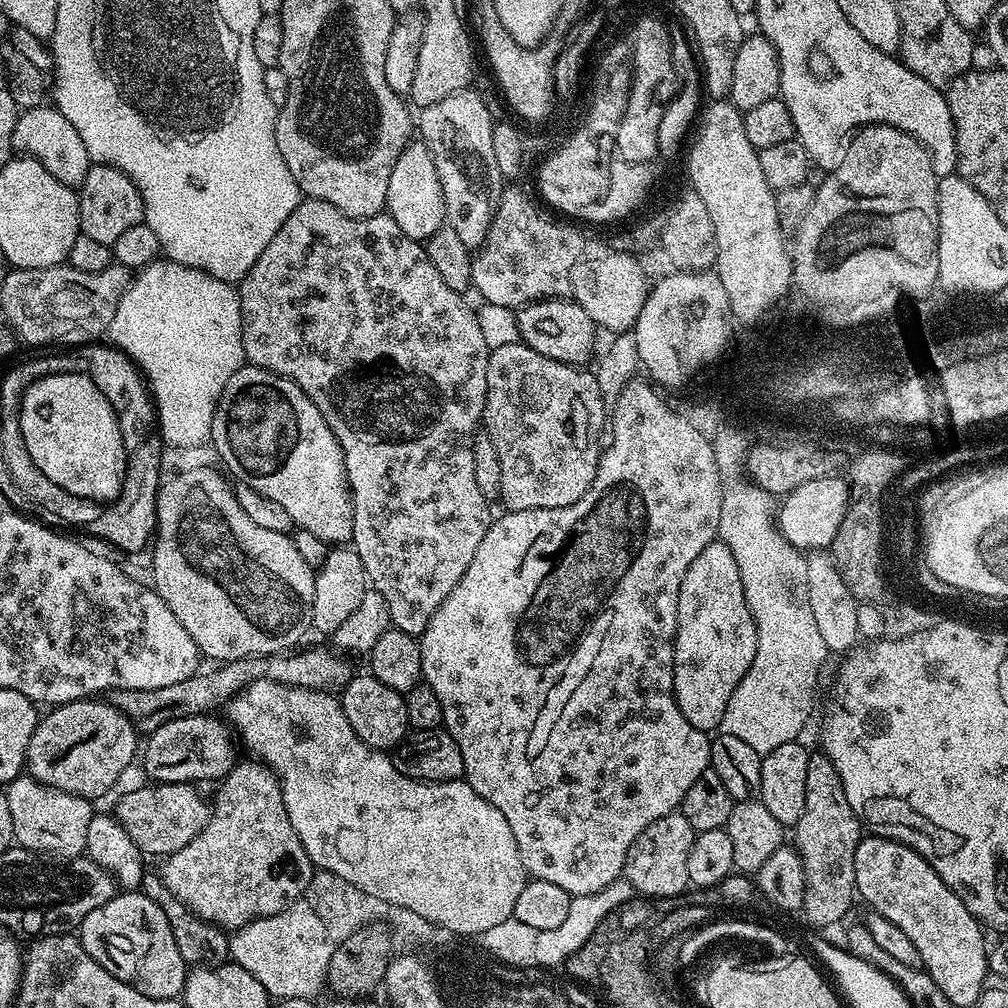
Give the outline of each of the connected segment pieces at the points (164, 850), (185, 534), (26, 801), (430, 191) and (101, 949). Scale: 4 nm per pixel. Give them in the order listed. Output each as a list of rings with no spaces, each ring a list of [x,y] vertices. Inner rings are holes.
[[[149,783],[149,788],[136,788],[116,804],[114,815],[120,825],[134,838],[141,852],[149,857],[173,856],[186,842],[190,842],[206,826],[210,815],[209,805],[195,792],[192,784]]]
[[[188,468],[161,483],[154,533],[156,549],[152,552],[154,591],[174,610],[174,618],[186,626],[190,638],[194,638],[201,653],[212,662],[269,656],[272,652],[295,649],[303,641],[300,639],[309,635],[310,629],[304,622],[300,618],[286,618],[290,612],[260,612],[256,610],[258,600],[254,602],[248,596],[314,596],[316,572],[306,566],[289,533],[265,530],[246,515],[233,485],[228,485],[224,481],[225,473],[220,472],[212,468]]]
[[[27,774],[11,780],[6,785],[6,791],[10,802],[10,818],[14,818],[15,843],[19,847],[53,857],[76,856],[85,851],[86,830],[90,830],[94,815],[93,801],[40,784]]]
[[[409,142],[398,162],[394,162],[394,170],[390,170],[390,186],[386,186],[386,212],[398,226],[402,226],[402,234],[421,242],[427,242],[439,228],[445,227],[442,182],[438,182],[434,158],[423,142]]]
[[[121,891],[106,906],[90,910],[78,935],[86,954],[131,988],[155,1000],[171,1000],[183,993],[186,965],[182,954],[178,954],[174,934],[170,934],[170,922],[143,891]]]

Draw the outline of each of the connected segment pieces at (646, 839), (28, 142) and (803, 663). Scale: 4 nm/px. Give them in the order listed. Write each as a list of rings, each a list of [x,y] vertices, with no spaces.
[[[678,810],[658,818],[658,822],[650,822],[650,826],[646,826],[646,830],[642,830],[642,834],[638,834],[634,842],[630,842],[630,850],[626,850],[623,878],[630,882],[634,892],[641,897],[678,895],[683,888],[689,887],[686,861],[690,858],[690,846],[694,846],[696,834],[690,822],[686,822],[686,818]]]
[[[41,106],[21,111],[16,117],[12,147],[17,153],[46,166],[46,170],[50,170],[50,174],[54,174],[58,182],[68,185],[73,190],[79,189],[84,183],[90,167],[86,146],[82,146],[78,130],[74,130],[70,122],[66,122],[66,118],[55,106]]]
[[[774,536],[772,544],[776,542],[782,548],[736,550],[733,556],[742,582],[744,601],[756,623],[756,653],[750,670],[746,670],[742,682],[738,682],[719,726],[720,732],[734,734],[734,738],[746,742],[746,746],[751,746],[761,754],[778,750],[778,746],[799,737],[799,732],[803,730],[804,723],[812,712],[812,687],[816,684],[816,671],[823,666],[824,659],[830,656],[818,625],[814,622],[814,615],[803,600],[809,559],[785,537]]]

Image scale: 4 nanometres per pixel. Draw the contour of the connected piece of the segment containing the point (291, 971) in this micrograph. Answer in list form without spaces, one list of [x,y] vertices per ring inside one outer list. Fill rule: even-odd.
[[[302,898],[295,904],[286,906],[278,914],[270,914],[266,918],[258,918],[246,926],[235,929],[228,942],[228,951],[231,959],[242,970],[250,973],[268,991],[269,997],[276,1000],[290,998],[306,998],[307,1000],[319,997],[320,991],[325,991],[328,963],[332,957],[334,945],[326,934],[326,929],[318,915],[307,905]]]

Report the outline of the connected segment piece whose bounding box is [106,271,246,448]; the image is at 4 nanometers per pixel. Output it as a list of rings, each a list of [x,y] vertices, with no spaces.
[[[141,271],[135,277],[140,283],[140,290],[130,290],[127,288],[124,296],[118,302],[118,310],[114,310],[114,318],[110,322],[106,336],[115,347],[121,352],[136,361],[141,373],[146,377],[147,383],[150,385],[150,391],[154,397],[154,403],[157,410],[158,428],[161,428],[161,439],[176,448],[198,448],[211,441],[213,428],[213,414],[216,412],[216,406],[220,400],[222,390],[225,389],[226,382],[230,382],[230,378],[238,369],[245,367],[244,347],[242,346],[242,314],[240,308],[196,308],[196,304],[162,304],[162,292],[146,292],[146,274]]]

